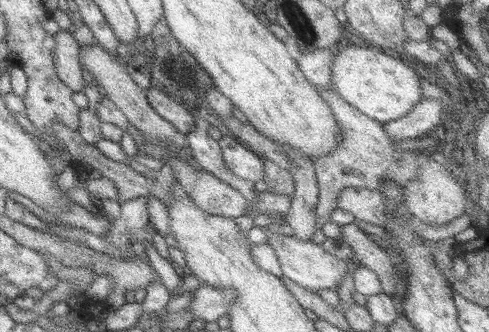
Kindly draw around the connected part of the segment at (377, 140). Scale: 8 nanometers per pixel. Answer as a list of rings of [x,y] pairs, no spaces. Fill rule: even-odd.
[[[316,88],[320,97],[327,103],[332,112],[332,118],[340,128],[340,139],[337,147],[331,153],[311,160],[318,186],[318,201],[315,205],[316,227],[330,220],[329,213],[336,208],[336,198],[343,188],[366,188],[378,190],[382,180],[394,182],[398,186],[407,184],[419,172],[423,158],[428,158],[427,153],[411,150],[397,150],[393,146],[392,138],[384,131],[384,123],[367,118],[352,106],[349,106],[342,98],[339,98],[333,90]]]

